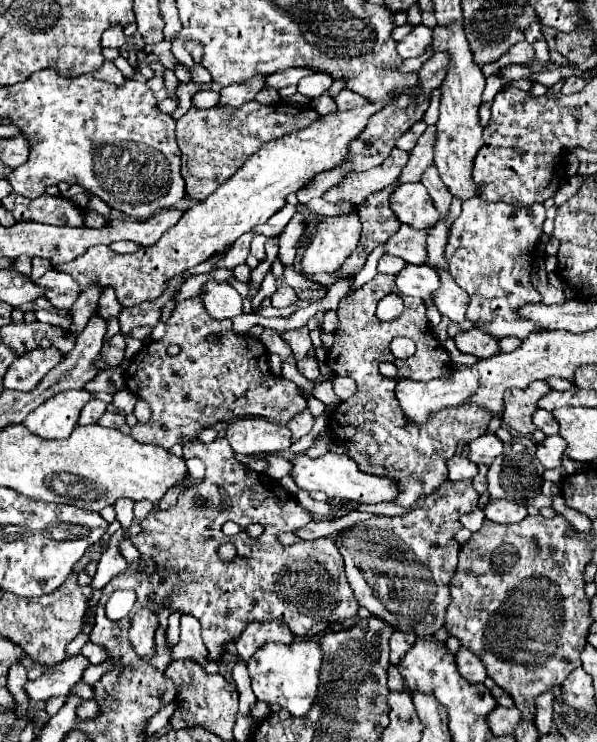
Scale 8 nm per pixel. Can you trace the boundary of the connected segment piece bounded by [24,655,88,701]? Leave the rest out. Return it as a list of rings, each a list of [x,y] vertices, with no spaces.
[[[82,655],[70,657],[54,667],[50,667],[42,677],[36,681],[26,681],[24,691],[34,701],[46,701],[54,695],[68,695],[74,683],[82,679],[82,671],[86,669],[88,661]]]

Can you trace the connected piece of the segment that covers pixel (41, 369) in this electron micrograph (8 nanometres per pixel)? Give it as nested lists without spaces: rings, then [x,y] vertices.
[[[56,347],[50,349],[34,349],[26,353],[24,357],[18,357],[10,369],[6,371],[4,377],[4,389],[14,389],[14,391],[32,391],[42,377],[56,367],[64,357]]]

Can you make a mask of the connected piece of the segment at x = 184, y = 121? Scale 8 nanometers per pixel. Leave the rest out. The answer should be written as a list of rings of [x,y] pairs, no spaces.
[[[248,101],[240,109],[230,105],[216,105],[212,109],[190,107],[190,111],[176,123],[176,141],[182,151],[182,177],[186,183],[186,193],[196,201],[204,201],[264,143],[298,129],[306,129],[318,117],[320,115],[312,107],[298,107],[286,101],[274,105]]]

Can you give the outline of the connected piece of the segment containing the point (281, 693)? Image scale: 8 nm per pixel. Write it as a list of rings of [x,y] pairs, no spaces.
[[[296,639],[290,645],[286,645],[286,643],[266,643],[248,661],[248,673],[250,673],[250,679],[252,679],[252,691],[254,691],[256,699],[272,703],[272,705],[276,703],[276,705],[284,707],[286,711],[290,711],[294,717],[302,717],[302,715],[306,715],[310,711],[310,707],[314,703],[314,695],[316,695],[316,687],[318,687],[320,663],[322,663],[322,651],[320,651],[320,645],[316,641],[310,641],[310,639],[298,641]]]

